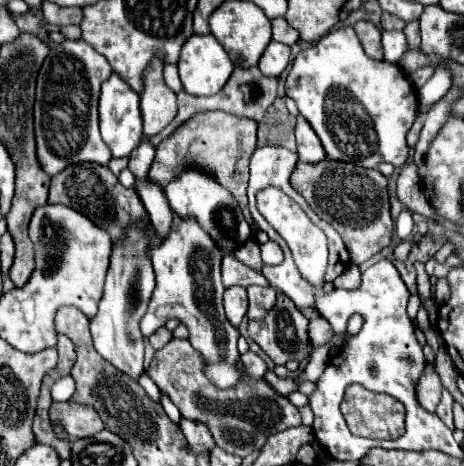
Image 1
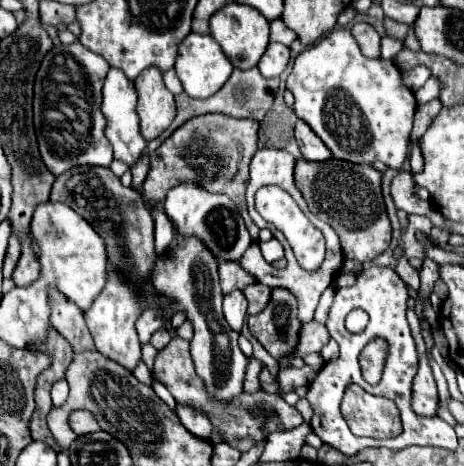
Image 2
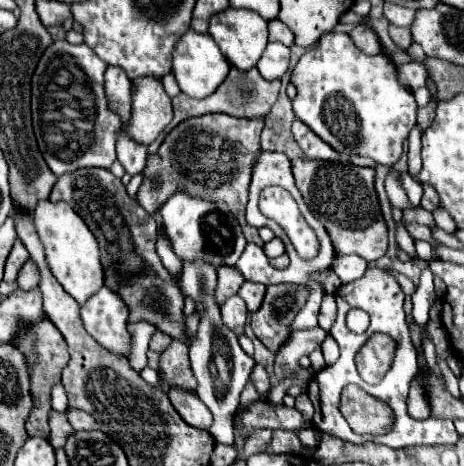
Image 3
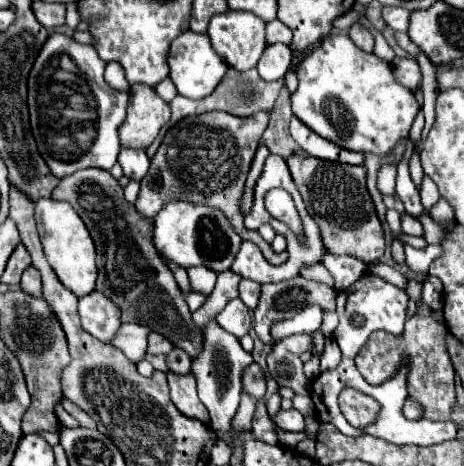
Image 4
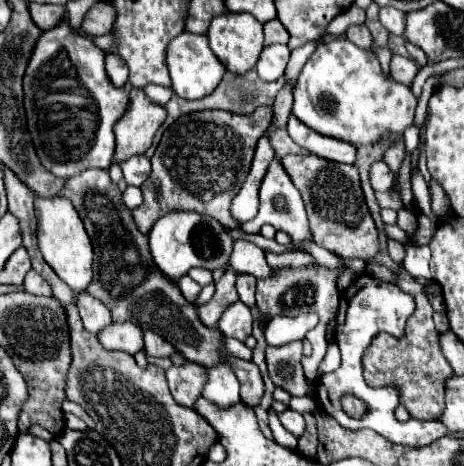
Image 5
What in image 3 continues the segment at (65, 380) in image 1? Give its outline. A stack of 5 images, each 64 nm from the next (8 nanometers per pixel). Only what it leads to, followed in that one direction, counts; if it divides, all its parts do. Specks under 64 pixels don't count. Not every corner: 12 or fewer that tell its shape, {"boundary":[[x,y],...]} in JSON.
{"boundary":[[61,382],[51,391],[51,406],[58,412],[68,408]]}

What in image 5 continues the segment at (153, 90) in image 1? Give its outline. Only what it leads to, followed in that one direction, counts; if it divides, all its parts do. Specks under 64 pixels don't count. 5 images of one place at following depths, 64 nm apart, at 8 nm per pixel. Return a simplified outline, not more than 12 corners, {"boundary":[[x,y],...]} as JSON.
{"boundary":[[132,88],[116,122],[116,156],[144,154],[166,120],[142,88]]}

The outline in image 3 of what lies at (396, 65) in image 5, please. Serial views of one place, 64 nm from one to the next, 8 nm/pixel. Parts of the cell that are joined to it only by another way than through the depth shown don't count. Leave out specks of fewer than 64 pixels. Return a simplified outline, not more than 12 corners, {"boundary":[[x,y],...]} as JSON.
{"boundary":[[418,62],[398,66],[398,80],[408,90],[424,86],[428,70]]}

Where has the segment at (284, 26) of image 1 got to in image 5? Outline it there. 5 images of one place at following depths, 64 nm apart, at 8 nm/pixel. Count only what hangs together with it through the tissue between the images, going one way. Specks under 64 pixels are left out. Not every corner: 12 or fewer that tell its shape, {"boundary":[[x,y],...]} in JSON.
{"boundary":[[280,20],[264,24],[264,44],[288,44],[290,34]]}

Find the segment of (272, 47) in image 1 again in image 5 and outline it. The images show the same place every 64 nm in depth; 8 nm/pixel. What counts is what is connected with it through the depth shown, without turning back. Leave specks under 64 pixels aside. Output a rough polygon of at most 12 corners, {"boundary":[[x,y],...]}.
{"boundary":[[284,44],[266,46],[258,76],[278,80],[288,64],[290,50]]}

